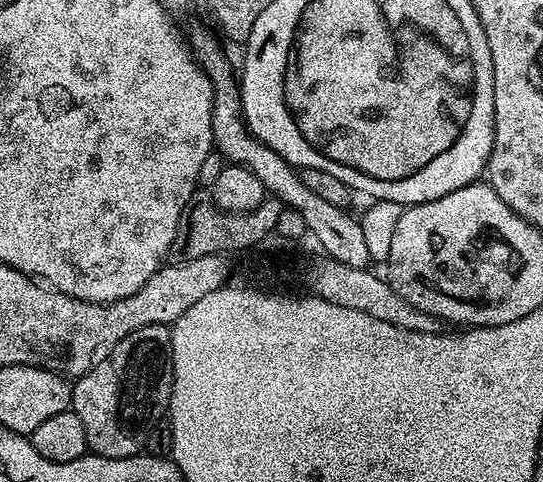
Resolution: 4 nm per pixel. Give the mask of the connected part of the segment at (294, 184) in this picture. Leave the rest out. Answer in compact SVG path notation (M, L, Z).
M198 31L194 36L189 36L189 46L192 54L198 60L206 76L214 83L214 108L212 109L212 133L217 154L221 155L227 164L235 163L241 167L252 169L256 177L266 187L273 198L279 199L287 207L295 207L304 216L304 225L307 232L323 247L329 258L340 261L340 265L369 268L371 259L368 248L364 242L363 230L359 220L345 207L337 207L321 197L316 197L312 189L304 189L301 174L290 166L276 149L268 149L246 127L246 118L242 115L242 92L236 82L236 75L230 72L226 64L226 55L222 47L206 31Z

